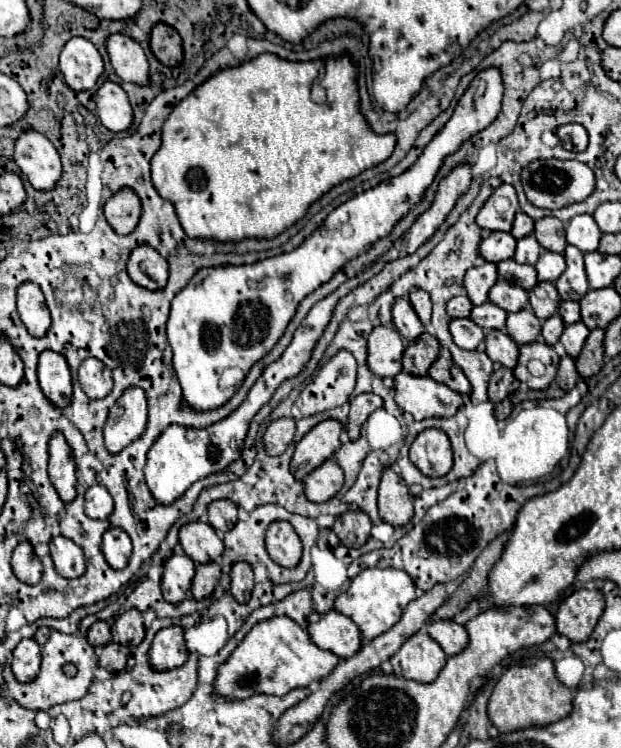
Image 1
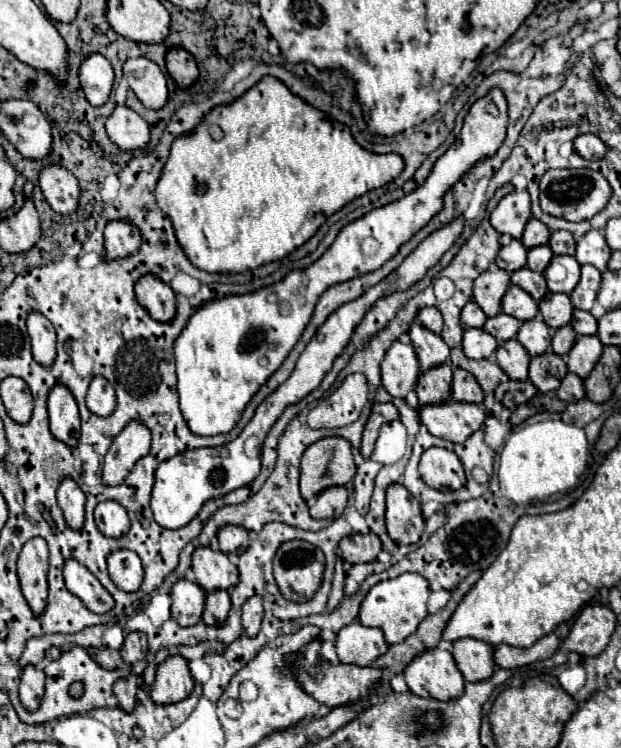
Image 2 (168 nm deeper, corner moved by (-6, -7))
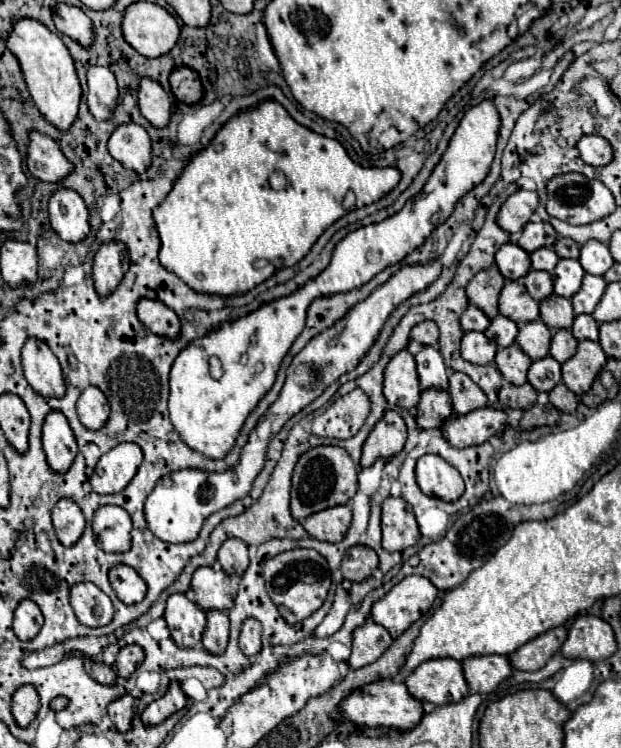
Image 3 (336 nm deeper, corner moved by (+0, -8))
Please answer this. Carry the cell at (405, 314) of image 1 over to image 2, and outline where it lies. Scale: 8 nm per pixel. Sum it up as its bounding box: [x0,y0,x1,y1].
[409,323,449,371]

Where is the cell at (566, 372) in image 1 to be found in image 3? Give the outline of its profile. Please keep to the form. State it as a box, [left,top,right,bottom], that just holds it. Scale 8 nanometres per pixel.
[549,382,579,412]

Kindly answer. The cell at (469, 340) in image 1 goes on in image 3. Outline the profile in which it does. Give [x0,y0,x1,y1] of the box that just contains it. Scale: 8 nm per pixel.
[461,332,497,364]

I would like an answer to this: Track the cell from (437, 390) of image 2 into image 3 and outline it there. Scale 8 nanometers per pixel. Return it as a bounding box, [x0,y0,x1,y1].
[417,388,451,428]

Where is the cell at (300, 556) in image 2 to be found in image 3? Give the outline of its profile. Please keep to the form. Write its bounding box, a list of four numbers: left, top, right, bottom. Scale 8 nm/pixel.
[263,548,331,624]

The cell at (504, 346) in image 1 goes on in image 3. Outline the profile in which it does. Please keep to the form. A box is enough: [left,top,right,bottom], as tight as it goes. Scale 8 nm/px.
[495,344,531,384]

